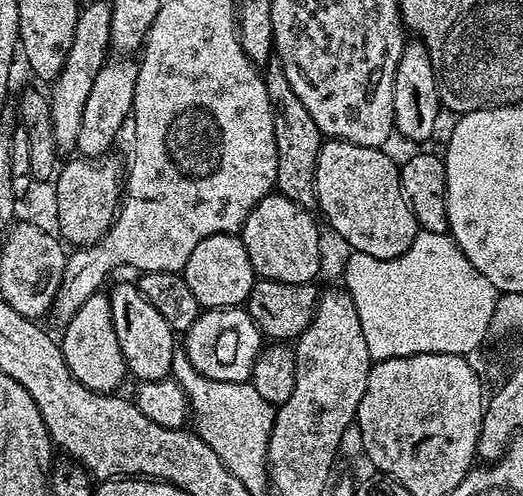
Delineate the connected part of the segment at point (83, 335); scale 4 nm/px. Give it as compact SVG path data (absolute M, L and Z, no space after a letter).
M103 291L96 292L63 325L64 337L59 337L58 343L74 378L82 382L93 392L115 393L116 388L123 382L124 376L129 375L126 362L122 358L122 346L118 346L118 334L114 334L114 322L108 296Z

